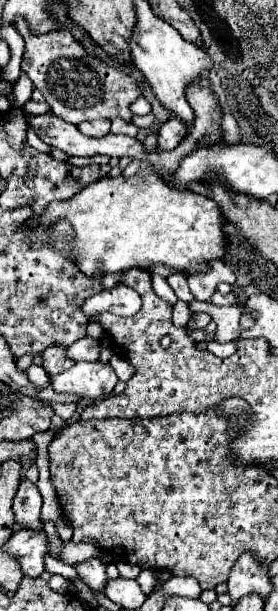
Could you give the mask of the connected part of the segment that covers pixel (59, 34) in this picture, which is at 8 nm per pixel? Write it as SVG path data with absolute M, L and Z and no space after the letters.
M20 18L20 22L16 22L16 30L22 34L26 42L22 70L44 94L44 100L50 104L56 116L72 124L100 118L122 118L124 122L132 122L132 112L128 110L128 106L134 98L140 96L140 88L134 82L134 78L126 76L122 70L116 70L114 66L104 64L96 54L88 54L88 50L80 48L72 34L68 34L68 30L64 28L36 36Z

